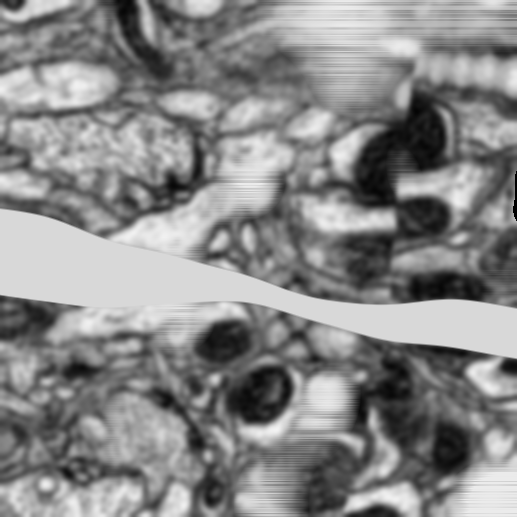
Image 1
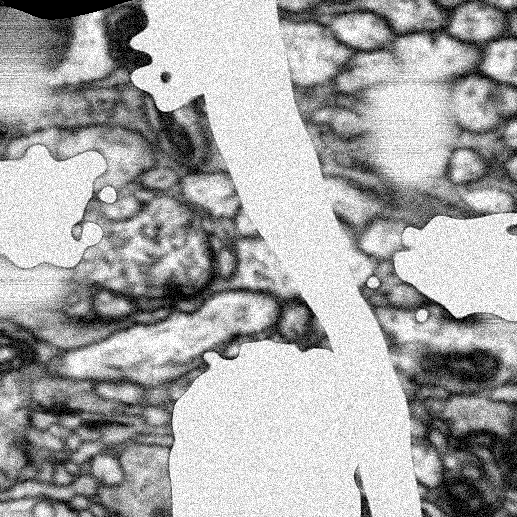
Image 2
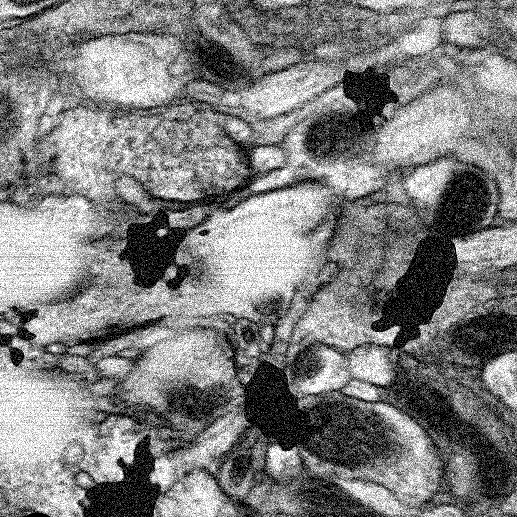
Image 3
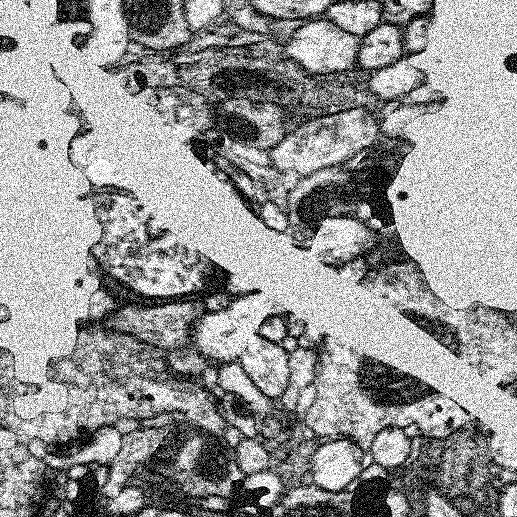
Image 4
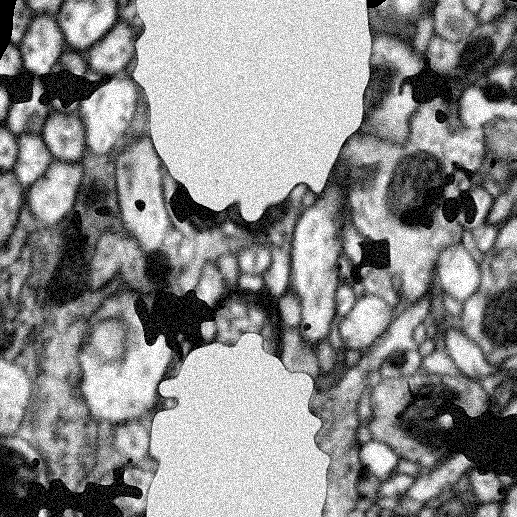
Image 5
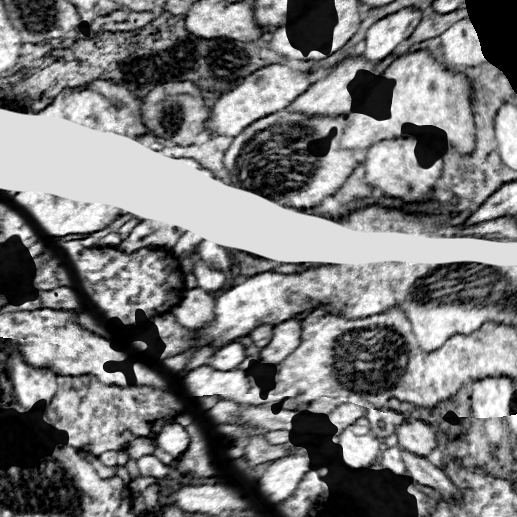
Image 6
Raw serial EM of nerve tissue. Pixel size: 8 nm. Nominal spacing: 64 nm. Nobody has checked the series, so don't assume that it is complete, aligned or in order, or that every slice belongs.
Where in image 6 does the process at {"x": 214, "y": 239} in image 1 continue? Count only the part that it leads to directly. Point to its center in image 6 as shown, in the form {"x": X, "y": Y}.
{"x": 229, "y": 357}

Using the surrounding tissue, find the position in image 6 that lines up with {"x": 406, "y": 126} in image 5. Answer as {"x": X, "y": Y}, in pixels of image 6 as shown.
{"x": 441, "y": 332}

